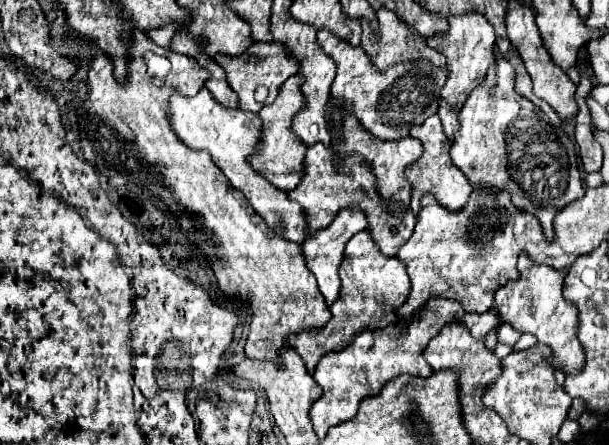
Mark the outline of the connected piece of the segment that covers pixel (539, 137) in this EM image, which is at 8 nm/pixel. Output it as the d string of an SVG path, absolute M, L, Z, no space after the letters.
M499 53L495 65L487 71L485 81L477 89L473 89L459 111L459 131L453 137L451 159L467 175L473 189L505 189L507 193L511 193L513 203L521 211L527 211L541 221L543 233L549 239L553 239L553 217L557 215L557 211L585 193L581 173L577 169L573 141L561 127L553 125L549 117L541 113L541 109L537 109L529 99L521 97L515 91L515 69Z

